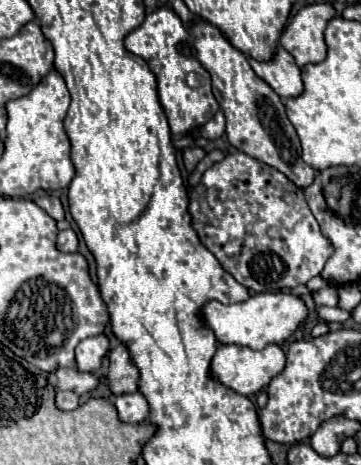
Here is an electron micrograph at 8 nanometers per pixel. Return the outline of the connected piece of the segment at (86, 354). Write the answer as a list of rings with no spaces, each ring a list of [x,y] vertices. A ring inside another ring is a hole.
[[[98,334],[98,336],[90,336],[90,338],[82,340],[76,348],[78,370],[98,372],[108,348],[110,348],[110,338],[106,334]]]

